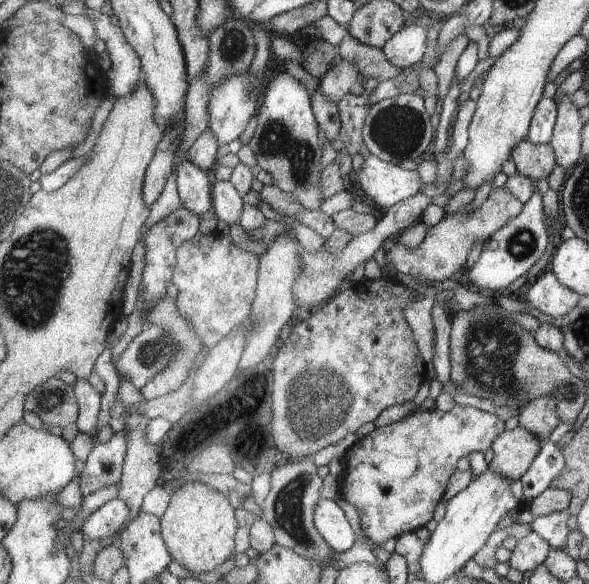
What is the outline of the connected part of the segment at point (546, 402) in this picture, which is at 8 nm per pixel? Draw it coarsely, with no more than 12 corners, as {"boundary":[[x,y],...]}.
{"boundary":[[542,395],[519,412],[519,424],[547,438],[560,425],[558,400]]}

